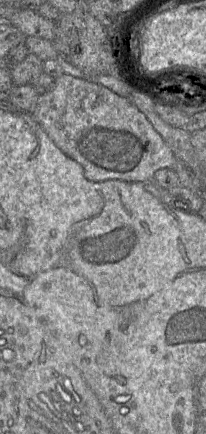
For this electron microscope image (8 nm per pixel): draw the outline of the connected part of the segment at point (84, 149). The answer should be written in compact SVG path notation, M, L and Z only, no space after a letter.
M63 73L49 91L39 95L32 115L54 144L82 166L90 181L147 181L154 180L159 169L174 169L177 159L172 149L147 117L127 97L90 78Z

